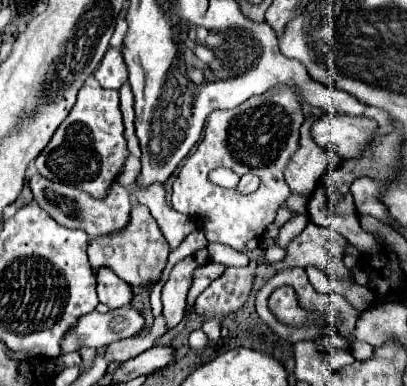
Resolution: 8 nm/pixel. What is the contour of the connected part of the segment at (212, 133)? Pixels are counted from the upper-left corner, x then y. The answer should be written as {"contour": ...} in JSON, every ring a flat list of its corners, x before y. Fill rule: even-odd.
{"contour":[[277,84,261,96,251,96,233,110,213,110,207,118,205,136,197,150,187,156,179,176,173,182,171,202,181,214,195,220,207,218,203,232,209,242,223,242,239,252,247,252,245,244,251,238,261,238,265,228,275,220,277,210,283,208,291,196,291,188,285,184,285,164,289,164,299,144,299,128,303,124,303,108,297,92,289,84],[211,168,231,168,241,174,257,174,261,186,249,195,241,195,236,189,227,191,213,186,207,178]]}

